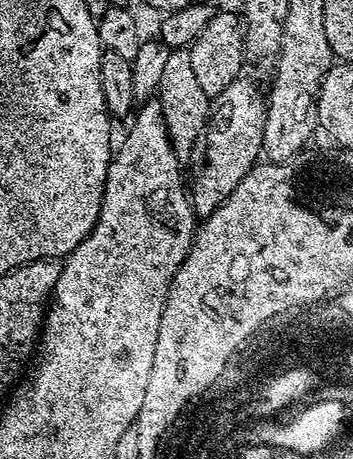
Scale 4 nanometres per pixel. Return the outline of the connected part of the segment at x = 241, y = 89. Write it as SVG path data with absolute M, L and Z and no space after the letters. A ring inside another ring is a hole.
M241 76L226 87L221 94L215 95L210 106L208 124L204 127L202 135L202 146L204 142L204 159L200 162L200 167L190 174L190 197L192 199L192 209L200 216L212 216L219 211L220 205L227 200L230 192L238 188L238 184L257 165L256 157L261 157L264 145L262 144L262 132L266 124L266 94L263 90L252 82L247 82L247 77Z

